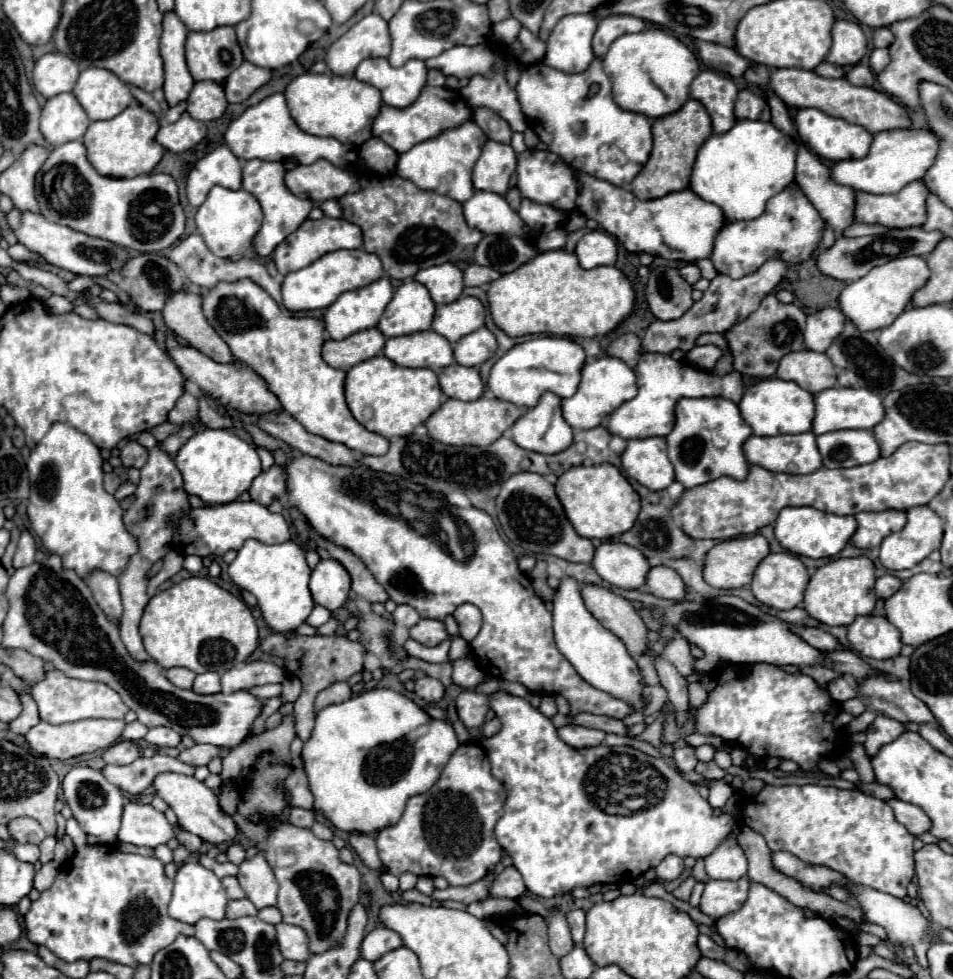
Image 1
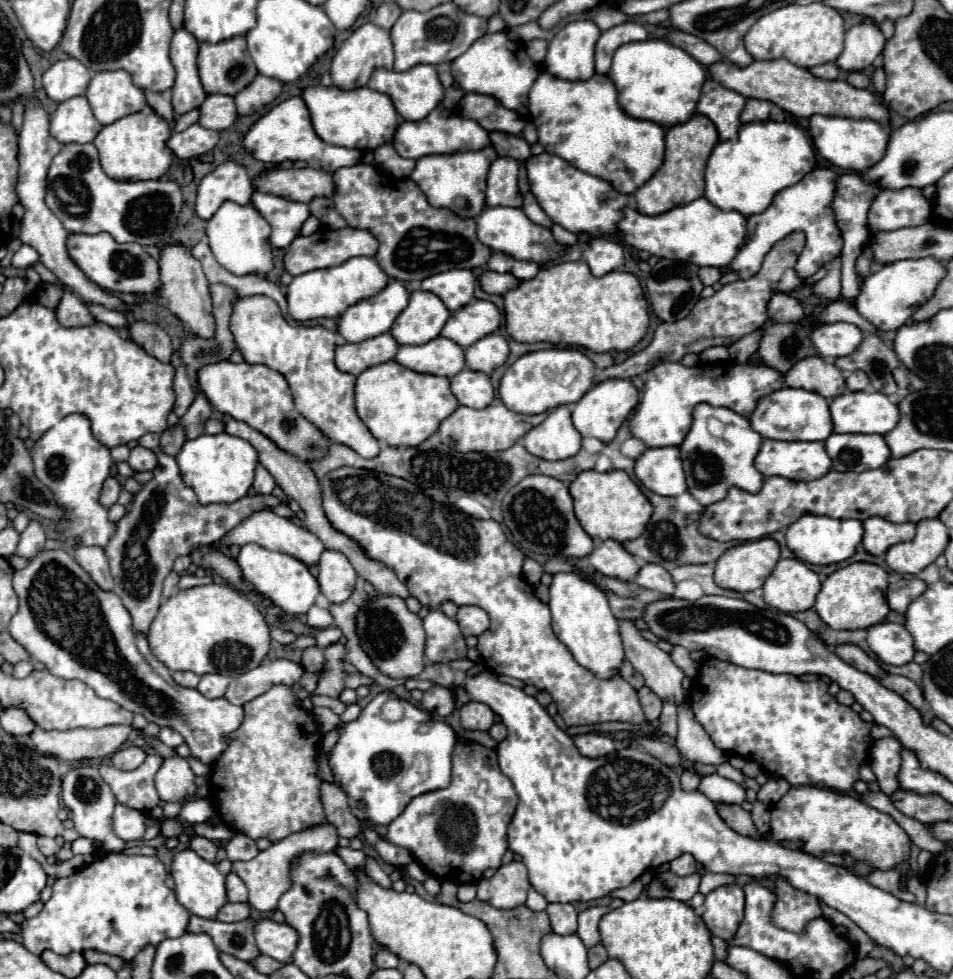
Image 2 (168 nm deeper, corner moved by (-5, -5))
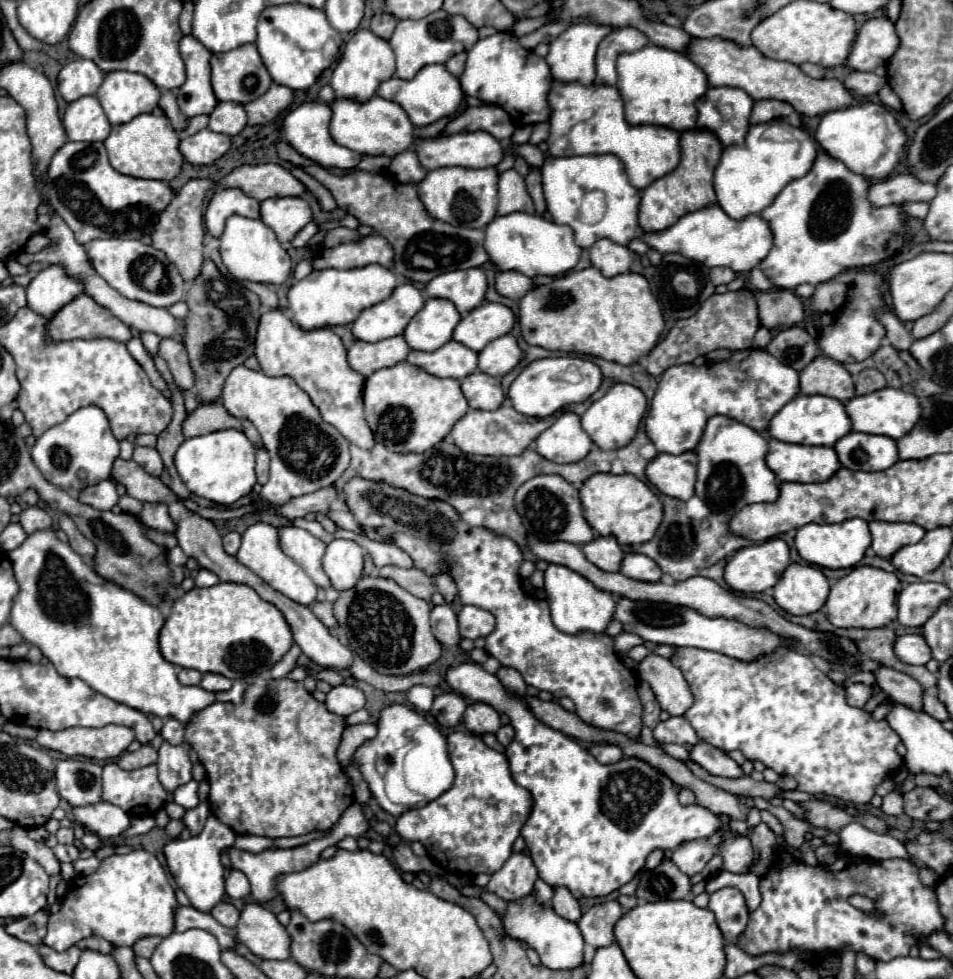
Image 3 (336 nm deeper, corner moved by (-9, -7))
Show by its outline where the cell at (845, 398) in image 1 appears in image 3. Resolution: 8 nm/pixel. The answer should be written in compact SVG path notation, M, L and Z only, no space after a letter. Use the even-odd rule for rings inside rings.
M883 387L879 391L867 393L867 395L857 395L847 401L845 411L853 423L853 431L887 435L891 439L899 439L905 433L909 433L909 429L913 429L913 425L917 423L917 417L921 415L917 397L911 393L905 393L901 389L893 389L893 387Z

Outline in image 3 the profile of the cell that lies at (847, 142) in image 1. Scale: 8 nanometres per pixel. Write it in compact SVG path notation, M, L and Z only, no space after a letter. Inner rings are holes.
M861 103L855 107L825 113L815 131L815 139L833 159L843 161L853 173L869 179L889 177L903 157L907 143L907 135L897 125L895 117L883 105L875 103Z

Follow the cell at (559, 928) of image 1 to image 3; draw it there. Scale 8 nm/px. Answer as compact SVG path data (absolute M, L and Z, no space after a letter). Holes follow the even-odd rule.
M557 887L557 889L555 889L555 895L553 895L553 899L551 899L551 909L553 909L559 917L563 917L563 919L567 919L567 921L577 923L577 921L581 919L579 903L577 903L577 899L575 899L565 887Z

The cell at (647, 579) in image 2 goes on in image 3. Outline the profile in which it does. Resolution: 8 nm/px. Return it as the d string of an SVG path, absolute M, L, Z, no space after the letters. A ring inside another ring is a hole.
M629 553L625 555L623 563L621 563L621 573L629 579L635 579L635 581L649 581L649 583L655 583L655 581L661 581L661 567L645 557L645 555L637 555L637 553Z

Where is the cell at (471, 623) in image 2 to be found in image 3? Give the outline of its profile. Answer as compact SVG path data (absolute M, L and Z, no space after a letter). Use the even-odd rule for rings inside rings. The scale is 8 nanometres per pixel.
M463 605L459 613L459 631L465 639L477 639L487 637L495 629L495 617L475 605Z

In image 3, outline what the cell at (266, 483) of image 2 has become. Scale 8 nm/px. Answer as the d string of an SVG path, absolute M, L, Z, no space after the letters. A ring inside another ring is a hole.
M257 449L257 483L265 485L269 477L269 453L267 449Z

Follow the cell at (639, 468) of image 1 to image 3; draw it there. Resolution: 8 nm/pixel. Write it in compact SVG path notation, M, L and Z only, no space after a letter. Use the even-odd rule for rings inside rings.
M687 451L681 455L659 453L647 465L647 479L663 493L681 501L693 497L695 473L697 473L697 455Z

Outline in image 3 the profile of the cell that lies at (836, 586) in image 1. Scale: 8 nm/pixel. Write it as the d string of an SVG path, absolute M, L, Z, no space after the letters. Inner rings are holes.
M855 567L851 573L841 577L835 585L831 585L825 613L827 619L841 629L875 629L885 627L897 619L897 593L901 591L901 583L895 573L875 569L875 567Z

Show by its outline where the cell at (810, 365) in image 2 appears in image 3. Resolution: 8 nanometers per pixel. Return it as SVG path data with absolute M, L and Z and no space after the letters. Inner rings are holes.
M819 355L815 357L801 373L801 393L805 395L813 395L813 393L821 393L825 397L833 397L833 399L843 399L849 401L851 397L855 397L855 387L853 387L853 379L851 375L843 369L841 363Z

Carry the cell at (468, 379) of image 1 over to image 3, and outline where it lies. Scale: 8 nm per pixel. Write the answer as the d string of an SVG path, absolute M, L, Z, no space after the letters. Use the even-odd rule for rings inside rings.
M475 371L469 377L461 379L461 391L471 409L493 411L505 399L503 389L501 389L501 379L485 375L481 371Z

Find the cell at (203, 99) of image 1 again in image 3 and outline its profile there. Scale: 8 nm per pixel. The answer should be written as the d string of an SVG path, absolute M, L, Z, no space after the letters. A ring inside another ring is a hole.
M221 101L217 103L215 111L209 115L209 129L229 137L237 135L245 125L247 125L247 117L241 103Z

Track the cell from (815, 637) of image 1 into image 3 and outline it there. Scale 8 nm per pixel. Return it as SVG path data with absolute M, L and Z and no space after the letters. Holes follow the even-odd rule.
M879 665L873 671L873 675L877 679L879 689L885 691L889 699L893 699L897 703L903 703L903 705L907 705L911 709L923 709L921 707L923 687L913 677L897 671L897 669L885 667L885 665Z

